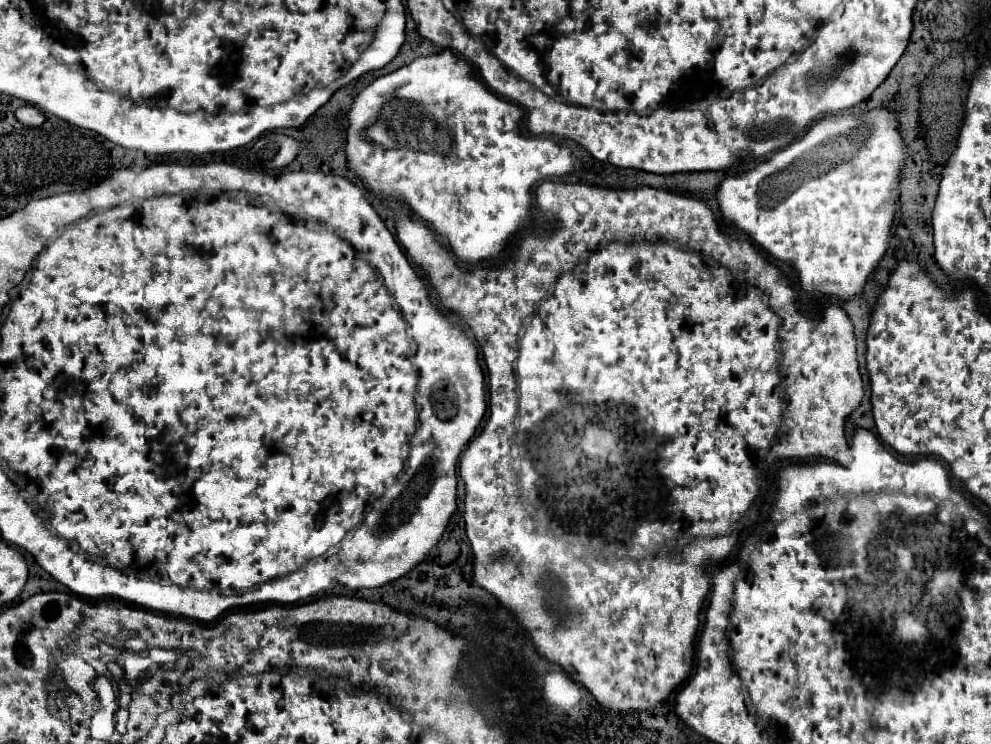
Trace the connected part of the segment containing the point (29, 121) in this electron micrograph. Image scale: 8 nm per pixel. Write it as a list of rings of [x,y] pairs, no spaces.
[[[23,105],[23,107],[19,107],[19,109],[15,111],[15,117],[17,117],[19,123],[29,125],[29,127],[39,127],[39,125],[43,125],[43,121],[45,121],[45,115],[43,115],[37,107],[33,107],[33,105]]]

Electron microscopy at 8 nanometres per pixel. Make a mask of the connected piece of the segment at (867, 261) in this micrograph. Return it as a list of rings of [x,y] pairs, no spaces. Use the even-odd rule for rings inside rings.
[[[877,107],[877,109],[863,111],[863,117],[861,115],[829,115],[821,121],[817,121],[799,141],[795,141],[789,147],[773,153],[767,161],[755,165],[753,169],[741,173],[737,177],[727,177],[721,183],[719,191],[717,191],[719,209],[721,209],[721,215],[726,225],[739,229],[740,232],[751,237],[753,242],[757,243],[757,246],[766,251],[771,257],[789,263],[792,269],[797,271],[799,286],[808,295],[809,301],[812,303],[817,302],[817,305],[819,305],[824,301],[828,301],[825,299],[835,298],[838,303],[843,303],[843,301],[853,299],[853,297],[863,293],[867,277],[875,271],[877,263],[881,261],[883,253],[889,247],[889,235],[891,235],[889,231],[891,231],[891,221],[895,219],[893,211],[897,211],[897,205],[899,205],[899,183],[901,183],[901,177],[903,177],[903,167],[905,167],[907,157],[909,157],[909,151],[907,151],[907,145],[903,143],[903,137],[901,137],[901,131],[899,131],[899,119],[893,111],[889,111],[885,107]],[[843,129],[845,129],[845,133],[851,133],[853,141],[849,141],[849,139],[841,141],[843,139]]]

